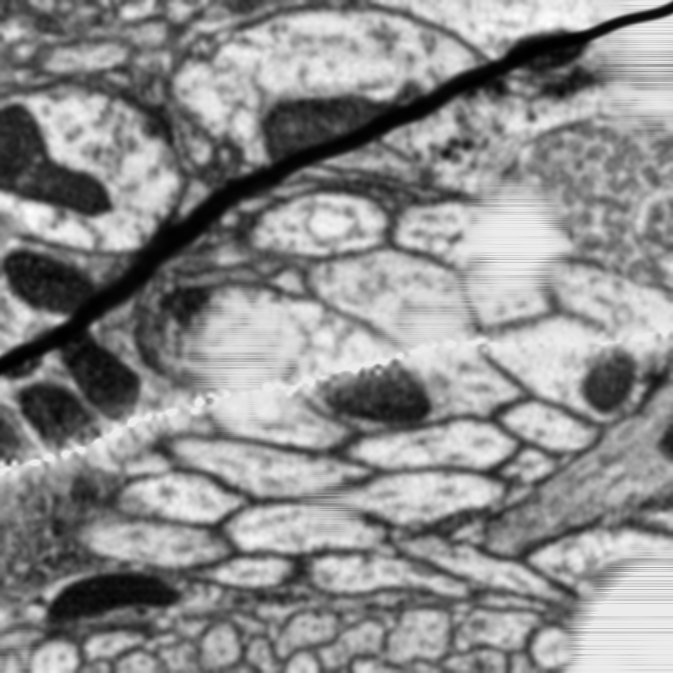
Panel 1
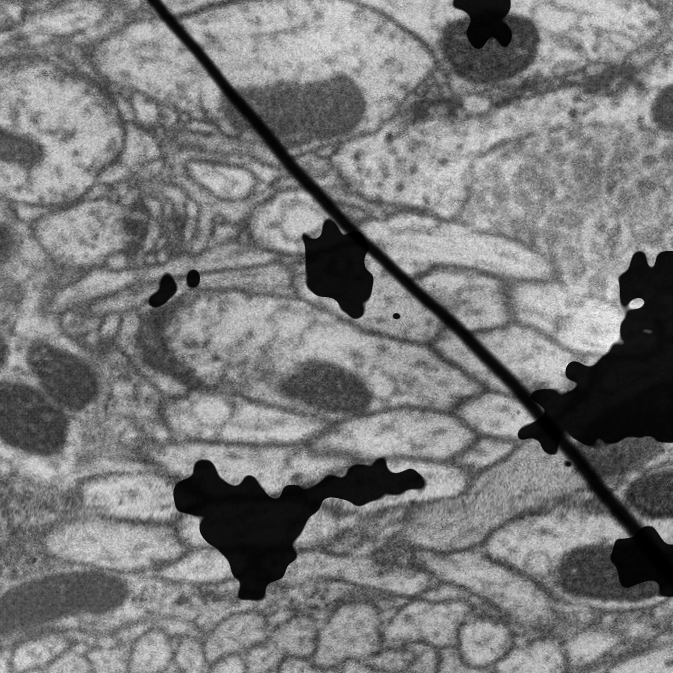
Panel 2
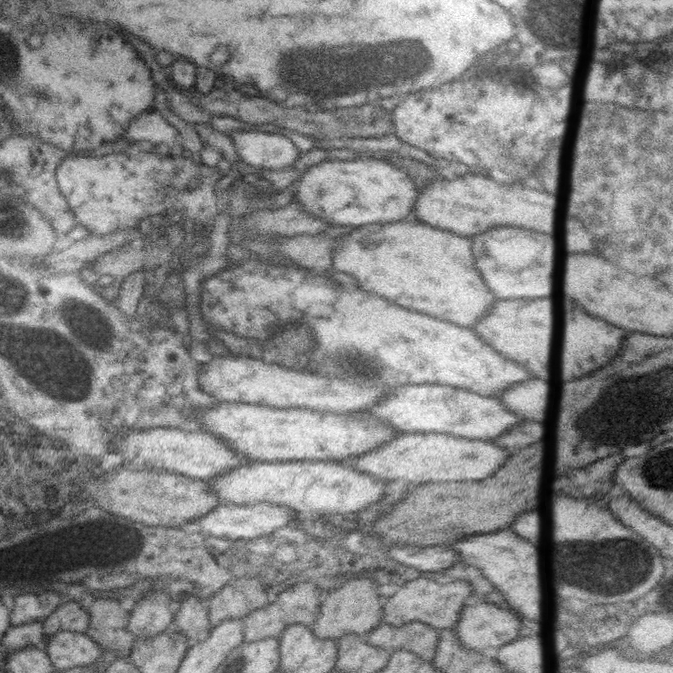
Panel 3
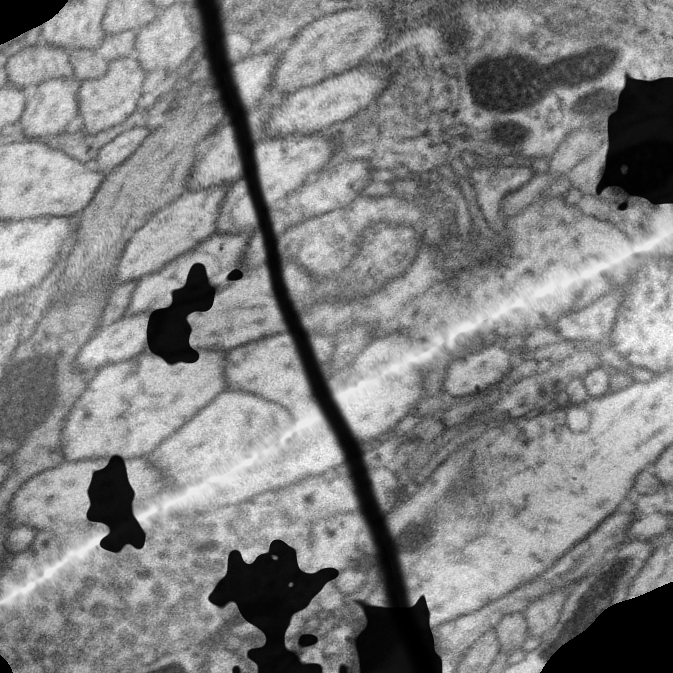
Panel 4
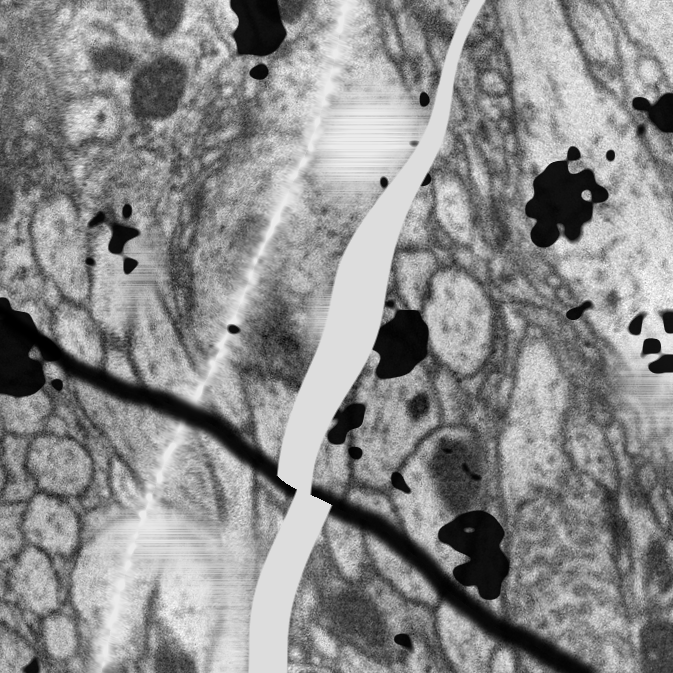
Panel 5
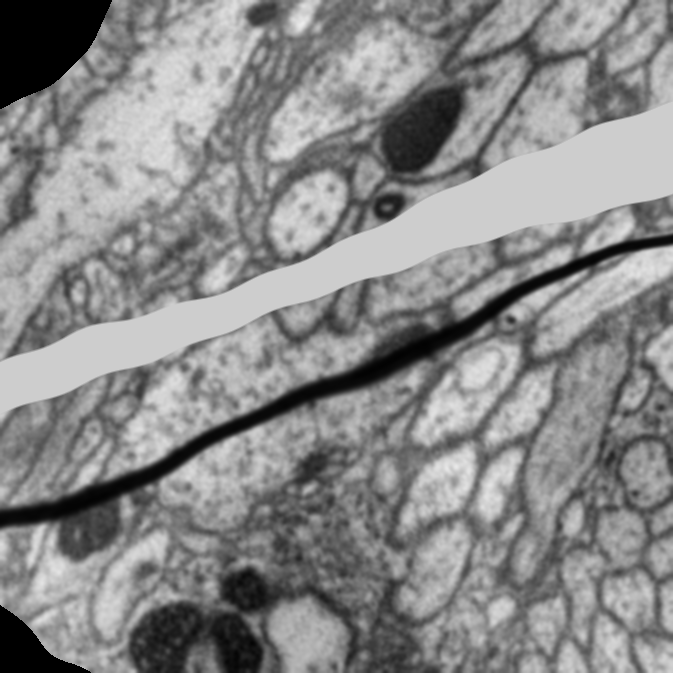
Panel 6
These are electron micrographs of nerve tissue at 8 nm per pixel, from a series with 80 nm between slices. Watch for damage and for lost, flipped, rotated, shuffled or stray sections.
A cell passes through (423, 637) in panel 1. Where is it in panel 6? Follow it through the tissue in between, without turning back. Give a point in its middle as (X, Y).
(622, 535)

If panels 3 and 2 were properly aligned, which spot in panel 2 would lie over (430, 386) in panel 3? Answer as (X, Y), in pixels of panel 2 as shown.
(405, 408)

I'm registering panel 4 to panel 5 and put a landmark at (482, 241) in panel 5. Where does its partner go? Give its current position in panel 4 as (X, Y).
(442, 410)

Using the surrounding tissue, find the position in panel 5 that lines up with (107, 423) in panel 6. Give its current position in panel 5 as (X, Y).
(411, 48)

